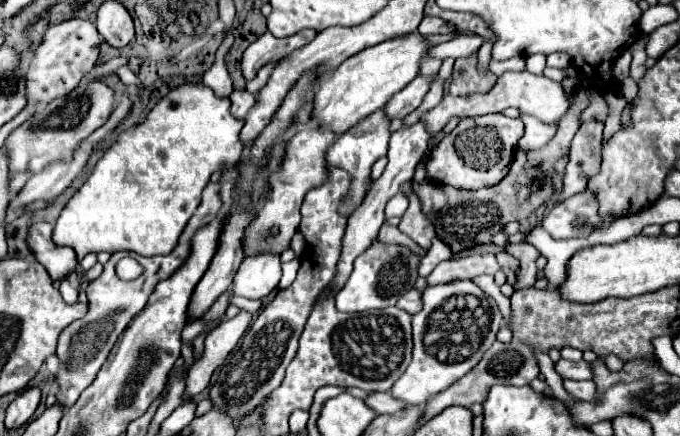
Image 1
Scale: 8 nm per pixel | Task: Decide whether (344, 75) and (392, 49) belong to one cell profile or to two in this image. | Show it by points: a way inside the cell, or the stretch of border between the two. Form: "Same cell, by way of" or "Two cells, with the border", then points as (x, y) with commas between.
Same cell, by way of (371, 68)

